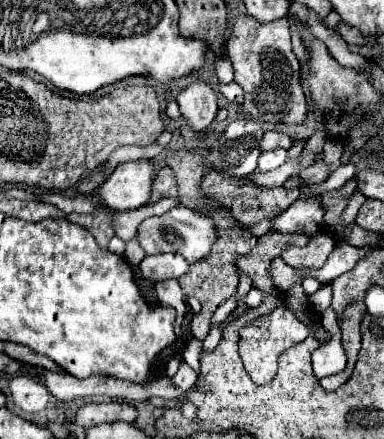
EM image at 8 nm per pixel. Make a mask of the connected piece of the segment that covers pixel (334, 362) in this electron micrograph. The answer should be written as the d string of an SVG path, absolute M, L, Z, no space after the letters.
M327 308L323 312L321 322L331 332L331 340L329 340L329 344L317 348L313 352L313 356L311 356L313 370L315 376L317 376L317 380L341 372L345 368L345 364L347 364L347 358L345 358L345 352L343 352L343 346L341 346L341 328L335 322L333 308Z

